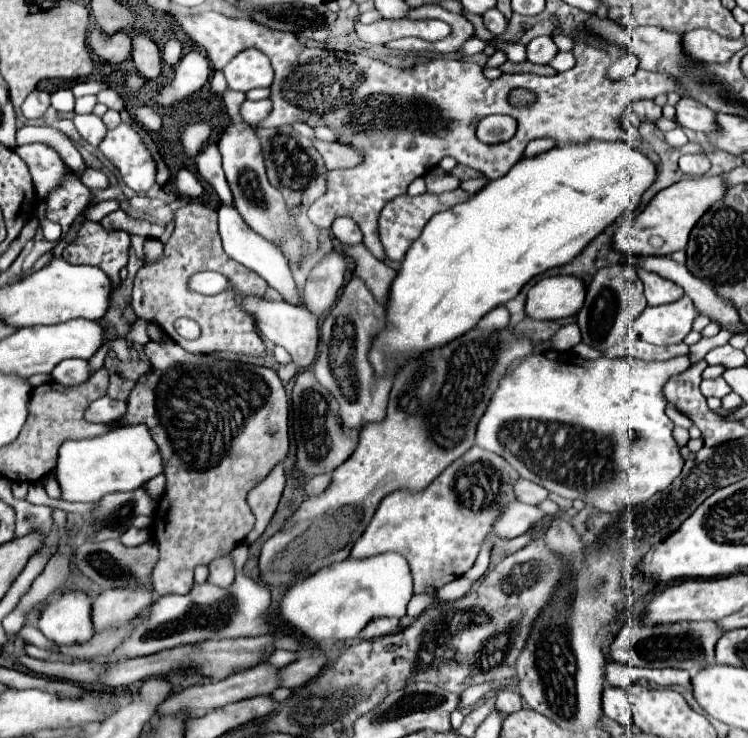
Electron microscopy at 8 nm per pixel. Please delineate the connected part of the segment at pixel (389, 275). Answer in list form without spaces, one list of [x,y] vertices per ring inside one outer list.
[[[363,244],[343,246],[343,248],[345,248],[345,254],[351,256],[357,264],[355,274],[365,280],[365,284],[369,286],[373,296],[379,300],[379,304],[385,304],[391,280],[395,278],[395,270],[385,266],[381,260],[373,258],[373,254]]]

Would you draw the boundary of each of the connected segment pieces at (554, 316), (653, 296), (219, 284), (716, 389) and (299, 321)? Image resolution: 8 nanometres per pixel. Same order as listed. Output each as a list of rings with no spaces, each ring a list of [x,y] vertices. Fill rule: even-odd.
[[[575,276],[539,280],[527,292],[525,314],[533,320],[561,320],[575,316],[583,306],[585,284]]]
[[[641,266],[635,268],[643,286],[645,286],[645,298],[651,306],[659,306],[659,304],[669,304],[675,302],[683,296],[683,288],[671,280],[661,278],[659,274],[651,274],[647,270],[643,270]]]
[[[199,272],[199,274],[193,274],[189,286],[197,294],[207,294],[207,296],[219,294],[219,292],[229,288],[227,278],[223,274],[219,274],[219,272]]]
[[[721,376],[711,380],[703,379],[700,384],[700,390],[703,396],[717,396],[717,398],[723,398],[725,394],[729,394],[732,391],[731,386]]]
[[[251,296],[243,300],[243,306],[257,316],[257,326],[261,334],[267,340],[283,346],[293,356],[293,362],[297,366],[307,368],[313,364],[319,344],[319,324],[317,324],[319,320],[311,312],[307,312],[307,308],[297,308],[287,302],[271,302],[265,298],[251,298]]]

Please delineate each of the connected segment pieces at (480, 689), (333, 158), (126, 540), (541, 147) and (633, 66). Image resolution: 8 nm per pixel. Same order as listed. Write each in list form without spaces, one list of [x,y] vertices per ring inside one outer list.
[[[479,684],[479,686],[471,686],[467,690],[463,690],[460,695],[458,708],[462,709],[466,706],[474,705],[479,698],[483,698],[489,690],[495,690],[495,686],[491,688],[491,684]]]
[[[313,140],[315,148],[321,152],[327,170],[335,170],[335,168],[353,168],[359,166],[359,162],[363,162],[363,154],[359,154],[359,150],[355,150],[355,146],[347,146],[341,142],[321,142],[321,140]]]
[[[129,528],[123,536],[121,536],[121,542],[125,544],[125,546],[139,546],[139,544],[143,544],[143,542],[147,542],[149,540],[149,530],[147,528]]]
[[[533,140],[533,142],[527,144],[523,158],[535,158],[535,156],[539,156],[539,154],[543,154],[543,152],[547,152],[547,150],[551,150],[553,146],[555,146],[553,140]]]
[[[625,52],[617,62],[613,62],[607,68],[607,76],[611,80],[621,80],[621,78],[627,78],[627,76],[635,74],[635,70],[637,70],[637,56]]]

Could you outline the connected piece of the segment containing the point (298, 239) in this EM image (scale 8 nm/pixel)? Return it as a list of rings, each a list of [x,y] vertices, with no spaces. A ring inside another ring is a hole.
[[[225,90],[223,102],[227,106],[227,114],[231,118],[231,124],[221,134],[221,156],[223,156],[223,170],[227,176],[227,182],[233,192],[233,204],[243,216],[243,220],[263,238],[277,244],[283,254],[291,260],[301,260],[303,252],[303,236],[295,228],[295,222],[291,222],[291,214],[285,208],[285,200],[277,188],[273,188],[267,180],[263,152],[259,146],[259,138],[255,134],[255,128],[251,128],[247,122],[243,122],[243,116],[239,114],[239,108],[245,100],[243,92]]]

